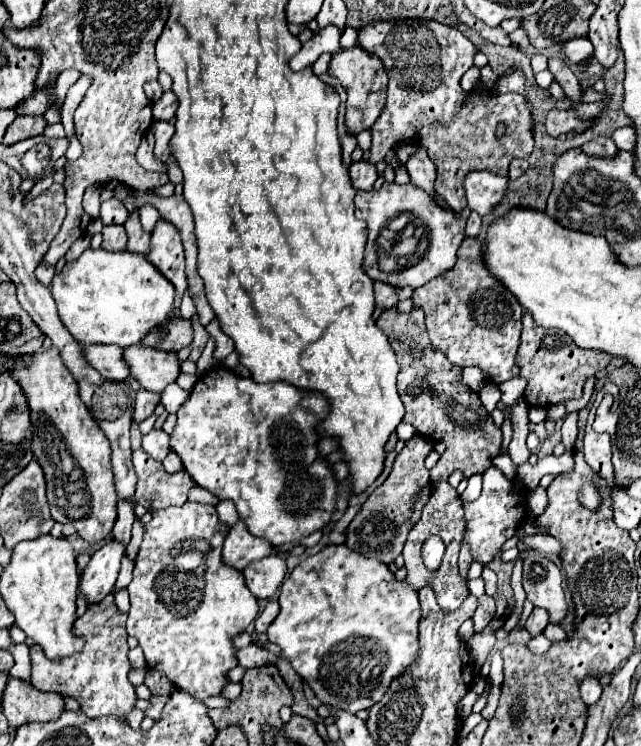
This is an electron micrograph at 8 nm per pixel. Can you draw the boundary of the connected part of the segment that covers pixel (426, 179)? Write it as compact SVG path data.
M422 146L416 148L416 152L408 158L406 162L406 170L412 178L412 184L424 188L430 196L434 194L434 180L436 180L436 166L430 160L430 156L426 154L426 150L422 150Z

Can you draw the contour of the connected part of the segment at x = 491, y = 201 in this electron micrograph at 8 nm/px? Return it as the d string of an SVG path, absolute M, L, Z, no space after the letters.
M470 172L466 176L466 198L468 208L472 212L478 212L480 216L486 216L502 204L506 192L508 192L508 176L496 176L492 172Z

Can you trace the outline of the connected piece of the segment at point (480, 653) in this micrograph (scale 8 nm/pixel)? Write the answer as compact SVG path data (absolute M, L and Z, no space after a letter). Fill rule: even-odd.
M494 618L482 632L476 632L476 634L468 640L468 650L470 650L470 656L472 656L474 664L476 664L476 668L480 668L480 666L486 662L488 654L490 654L492 648L494 648L494 642L496 642L494 632L500 630L500 628L504 626L504 622L506 622L506 618Z

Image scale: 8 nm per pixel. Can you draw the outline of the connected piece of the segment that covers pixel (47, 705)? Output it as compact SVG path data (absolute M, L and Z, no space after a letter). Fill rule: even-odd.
M10 678L2 694L2 712L8 718L10 728L28 722L50 722L58 720L64 712L64 700L60 694L40 692L28 682Z

